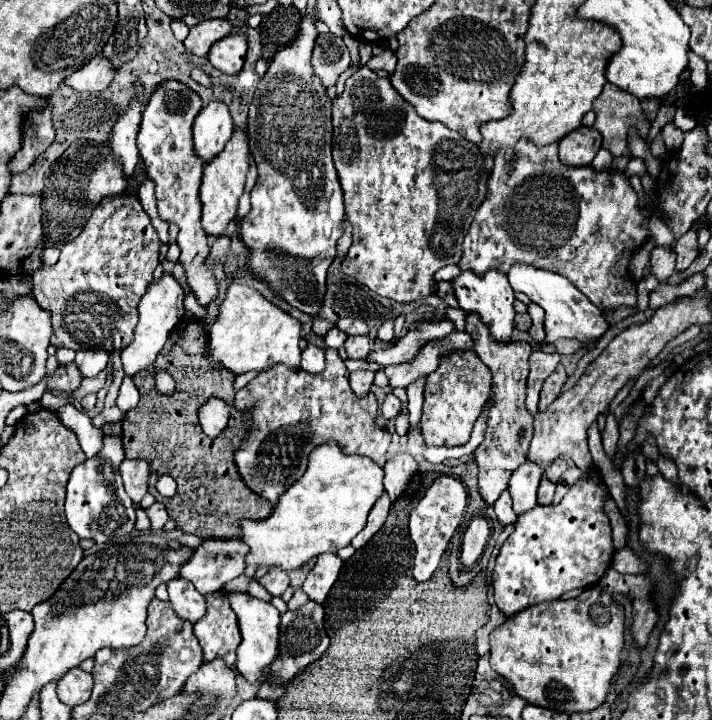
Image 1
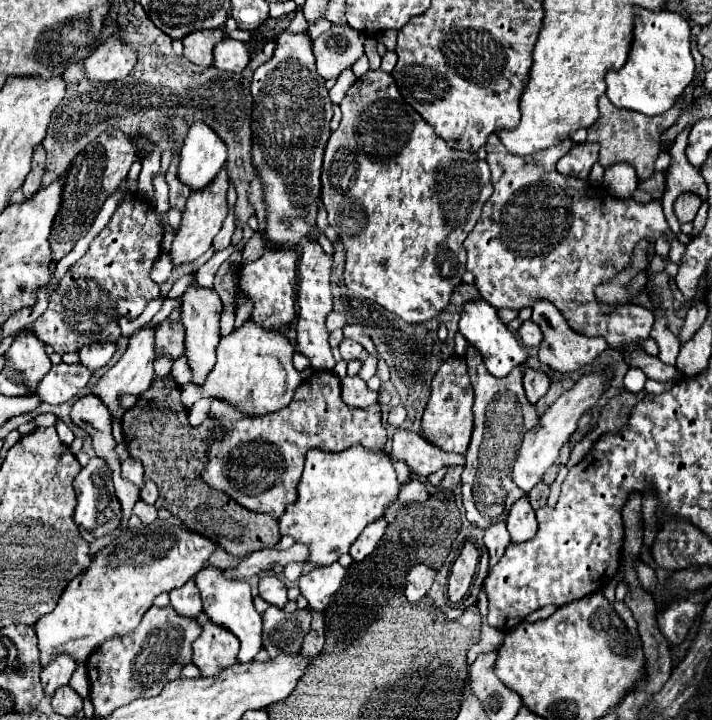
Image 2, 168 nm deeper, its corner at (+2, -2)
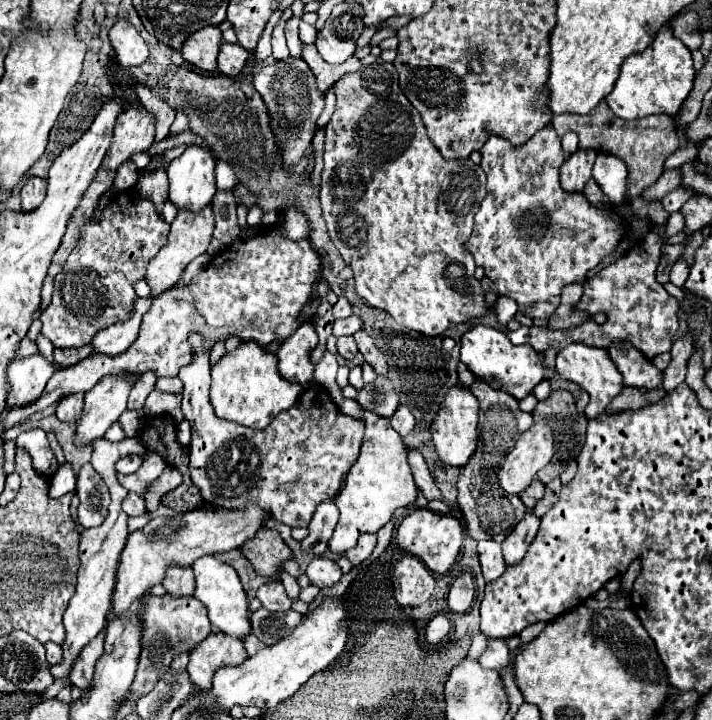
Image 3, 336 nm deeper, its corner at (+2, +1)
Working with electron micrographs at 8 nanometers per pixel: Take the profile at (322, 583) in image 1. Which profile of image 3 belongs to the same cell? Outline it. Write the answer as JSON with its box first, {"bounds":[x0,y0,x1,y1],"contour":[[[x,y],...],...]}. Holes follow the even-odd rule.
{"bounds":[306,556,342,588],"contour":[[[316,556],[306,568],[306,576],[310,578],[310,584],[316,588],[330,588],[340,582],[342,570],[334,560]]]}

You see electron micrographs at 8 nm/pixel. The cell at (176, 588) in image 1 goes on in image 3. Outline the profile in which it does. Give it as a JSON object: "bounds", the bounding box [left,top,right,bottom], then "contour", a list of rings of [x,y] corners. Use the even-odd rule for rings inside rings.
{"bounds":[162,568,196,596],"contour":[[[170,568],[166,572],[166,578],[162,580],[164,588],[170,596],[192,596],[196,590],[196,578],[190,568]]]}

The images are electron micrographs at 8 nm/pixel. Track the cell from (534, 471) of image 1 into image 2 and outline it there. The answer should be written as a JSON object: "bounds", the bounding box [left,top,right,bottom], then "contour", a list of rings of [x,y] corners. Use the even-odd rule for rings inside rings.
{"bounds":[506,497,538,543],"contour":[[[526,497],[518,499],[512,505],[508,519],[506,519],[506,527],[508,527],[512,543],[524,543],[536,535],[536,531],[538,531],[536,515],[534,515],[534,509],[530,507]]]}

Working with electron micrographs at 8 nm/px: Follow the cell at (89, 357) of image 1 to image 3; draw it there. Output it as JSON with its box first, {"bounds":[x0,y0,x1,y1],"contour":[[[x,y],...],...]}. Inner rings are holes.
{"bounds":[90,296,156,356],"contour":[[[148,296],[148,298],[138,298],[136,306],[134,306],[134,314],[130,316],[130,320],[126,322],[118,322],[114,326],[108,326],[104,330],[100,330],[90,346],[94,354],[110,354],[110,356],[118,356],[122,354],[126,348],[130,348],[130,344],[136,340],[138,336],[138,326],[140,320],[144,316],[144,312],[152,306],[152,302],[156,300],[156,296]]]}

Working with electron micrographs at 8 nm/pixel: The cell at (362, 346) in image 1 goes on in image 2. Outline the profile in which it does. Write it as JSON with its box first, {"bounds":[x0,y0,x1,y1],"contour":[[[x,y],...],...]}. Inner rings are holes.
{"bounds":[340,339,364,361],"contour":[[[344,339],[344,341],[340,343],[340,353],[342,353],[342,359],[344,359],[344,361],[358,359],[358,357],[362,355],[362,351],[364,351],[364,347],[362,347],[360,343],[352,341],[352,339]]]}

